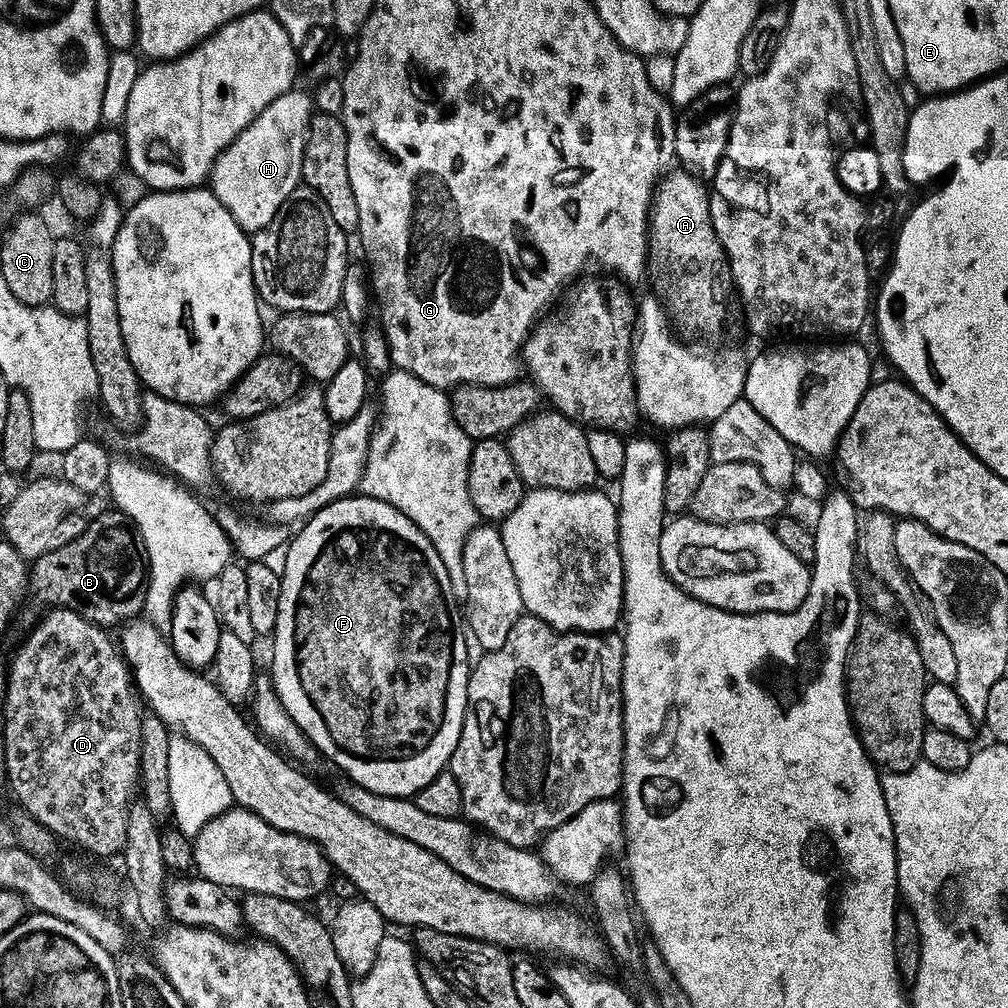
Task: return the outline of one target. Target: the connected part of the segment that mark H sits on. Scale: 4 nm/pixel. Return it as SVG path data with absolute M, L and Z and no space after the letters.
M283 92L262 114L254 117L226 147L212 164L210 191L230 210L234 222L249 234L263 230L286 198L301 187L304 142L310 127L313 101L304 92Z

